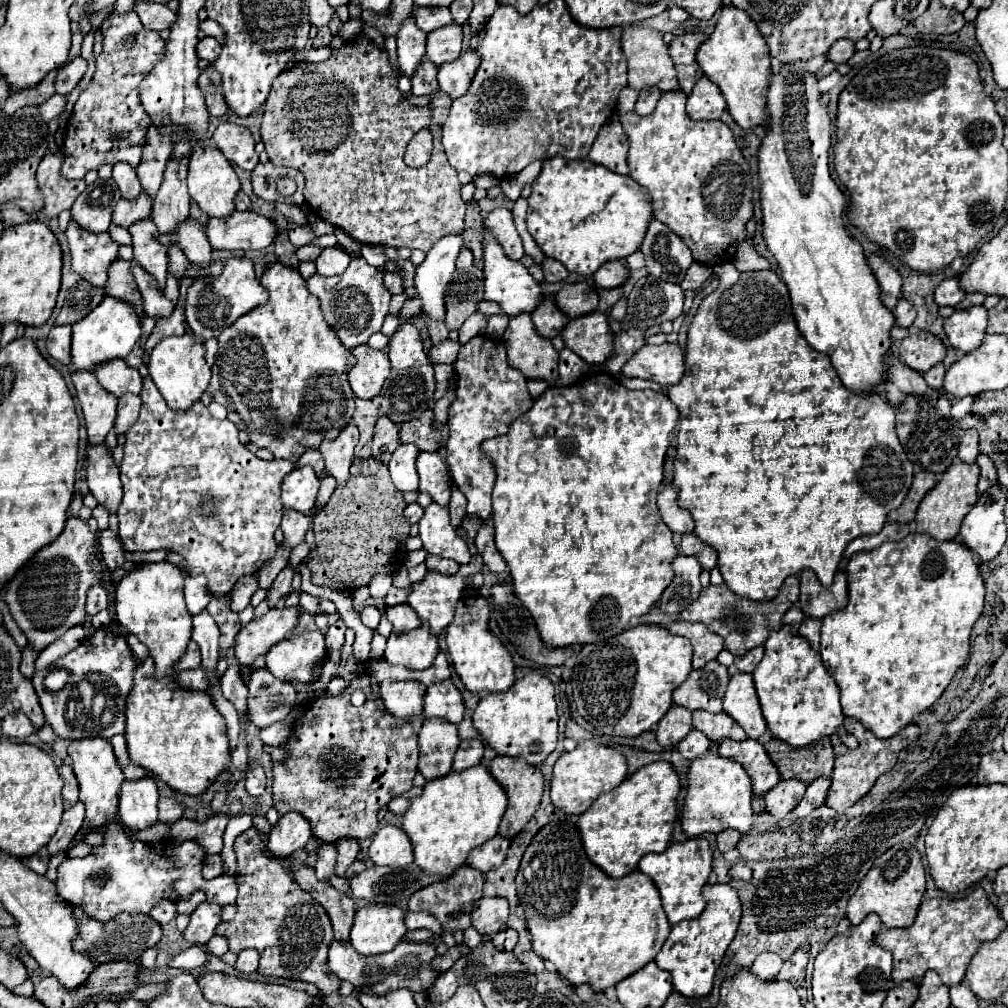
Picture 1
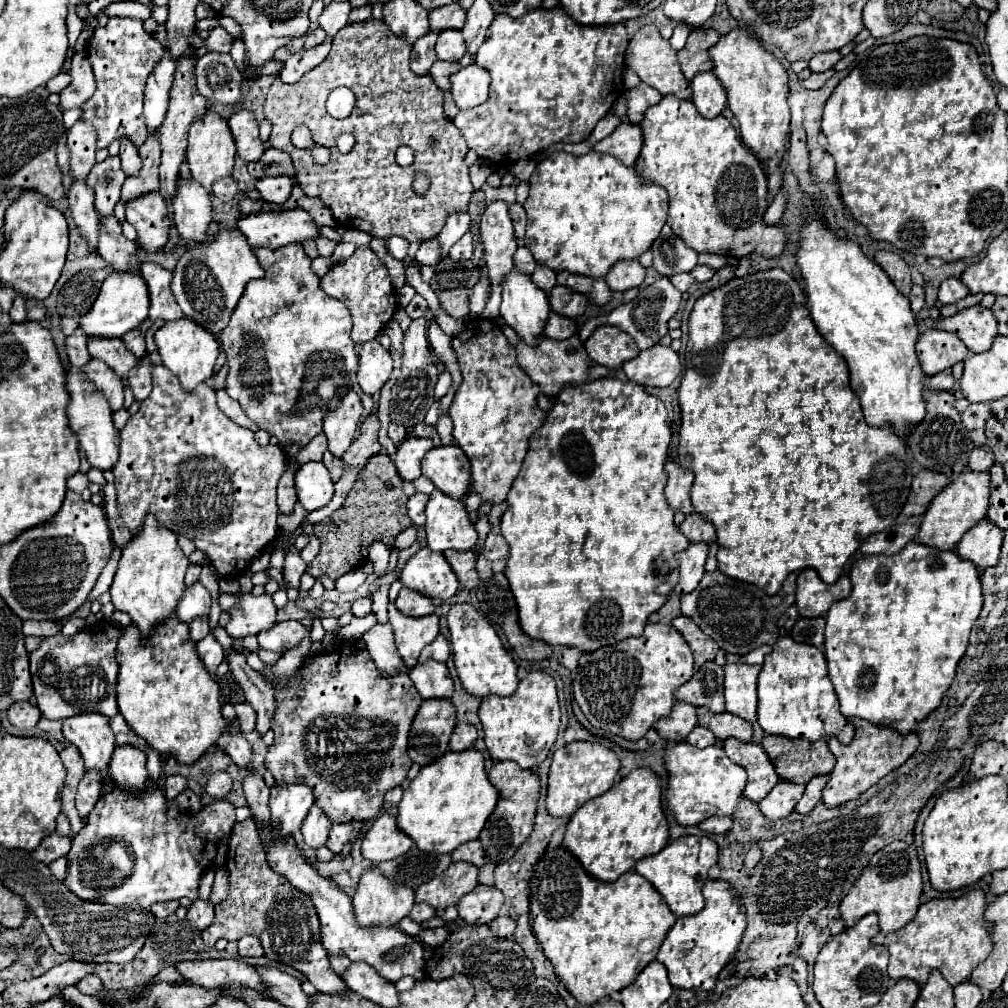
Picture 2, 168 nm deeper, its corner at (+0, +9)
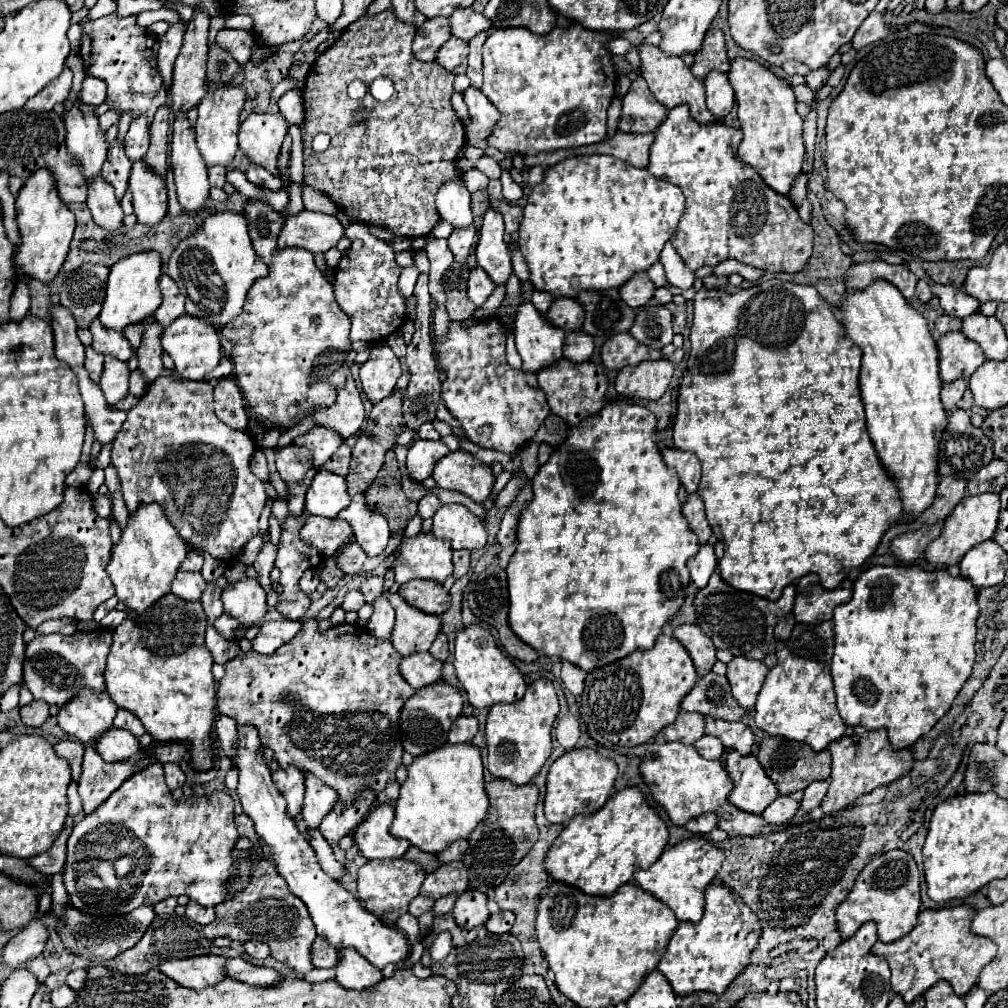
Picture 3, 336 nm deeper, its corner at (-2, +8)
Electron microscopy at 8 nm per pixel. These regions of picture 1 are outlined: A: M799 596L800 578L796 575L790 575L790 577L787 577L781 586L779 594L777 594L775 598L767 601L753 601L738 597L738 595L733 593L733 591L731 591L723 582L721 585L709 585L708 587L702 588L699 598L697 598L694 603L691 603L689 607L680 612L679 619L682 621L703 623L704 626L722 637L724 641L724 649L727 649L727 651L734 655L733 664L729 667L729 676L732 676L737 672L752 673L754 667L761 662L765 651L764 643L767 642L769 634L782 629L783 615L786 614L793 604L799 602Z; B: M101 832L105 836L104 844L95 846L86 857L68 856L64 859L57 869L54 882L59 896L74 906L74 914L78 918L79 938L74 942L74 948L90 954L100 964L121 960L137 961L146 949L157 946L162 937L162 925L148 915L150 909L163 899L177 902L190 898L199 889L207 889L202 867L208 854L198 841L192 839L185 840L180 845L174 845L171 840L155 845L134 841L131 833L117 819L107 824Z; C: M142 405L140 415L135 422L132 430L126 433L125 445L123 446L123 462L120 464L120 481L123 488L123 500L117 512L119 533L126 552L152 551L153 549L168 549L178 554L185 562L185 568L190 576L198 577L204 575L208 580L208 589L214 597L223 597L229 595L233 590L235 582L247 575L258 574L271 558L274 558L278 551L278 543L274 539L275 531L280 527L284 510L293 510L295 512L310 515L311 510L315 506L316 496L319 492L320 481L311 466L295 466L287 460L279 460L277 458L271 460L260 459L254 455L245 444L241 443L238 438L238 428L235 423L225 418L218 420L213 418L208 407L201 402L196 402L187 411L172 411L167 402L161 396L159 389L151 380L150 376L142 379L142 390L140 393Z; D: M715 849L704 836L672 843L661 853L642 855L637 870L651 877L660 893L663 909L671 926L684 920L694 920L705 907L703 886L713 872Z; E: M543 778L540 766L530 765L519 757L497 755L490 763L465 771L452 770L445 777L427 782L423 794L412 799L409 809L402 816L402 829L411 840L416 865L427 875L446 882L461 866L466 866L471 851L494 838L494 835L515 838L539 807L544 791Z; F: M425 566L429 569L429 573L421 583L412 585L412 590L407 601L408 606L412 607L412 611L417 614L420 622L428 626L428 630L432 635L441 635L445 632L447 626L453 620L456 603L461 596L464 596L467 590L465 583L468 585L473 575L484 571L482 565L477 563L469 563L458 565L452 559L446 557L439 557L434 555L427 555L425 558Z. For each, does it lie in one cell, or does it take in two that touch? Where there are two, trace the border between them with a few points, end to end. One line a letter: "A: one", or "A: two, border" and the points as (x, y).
A: two, border (763, 646), (750, 648), (744, 654), (734, 658)
B: two, border (74, 907), (78, 907), (89, 917), (102, 921), (116, 917), (121, 913), (147, 914)
C: two, border (295, 466), (280, 482), (279, 501), (284, 509)
D: one
E: two, border (487, 764), (488, 772), (503, 788), (507, 797), (507, 806), (499, 819), (498, 833)
F: two, border (460, 566), (456, 573), (450, 575), (429, 571)

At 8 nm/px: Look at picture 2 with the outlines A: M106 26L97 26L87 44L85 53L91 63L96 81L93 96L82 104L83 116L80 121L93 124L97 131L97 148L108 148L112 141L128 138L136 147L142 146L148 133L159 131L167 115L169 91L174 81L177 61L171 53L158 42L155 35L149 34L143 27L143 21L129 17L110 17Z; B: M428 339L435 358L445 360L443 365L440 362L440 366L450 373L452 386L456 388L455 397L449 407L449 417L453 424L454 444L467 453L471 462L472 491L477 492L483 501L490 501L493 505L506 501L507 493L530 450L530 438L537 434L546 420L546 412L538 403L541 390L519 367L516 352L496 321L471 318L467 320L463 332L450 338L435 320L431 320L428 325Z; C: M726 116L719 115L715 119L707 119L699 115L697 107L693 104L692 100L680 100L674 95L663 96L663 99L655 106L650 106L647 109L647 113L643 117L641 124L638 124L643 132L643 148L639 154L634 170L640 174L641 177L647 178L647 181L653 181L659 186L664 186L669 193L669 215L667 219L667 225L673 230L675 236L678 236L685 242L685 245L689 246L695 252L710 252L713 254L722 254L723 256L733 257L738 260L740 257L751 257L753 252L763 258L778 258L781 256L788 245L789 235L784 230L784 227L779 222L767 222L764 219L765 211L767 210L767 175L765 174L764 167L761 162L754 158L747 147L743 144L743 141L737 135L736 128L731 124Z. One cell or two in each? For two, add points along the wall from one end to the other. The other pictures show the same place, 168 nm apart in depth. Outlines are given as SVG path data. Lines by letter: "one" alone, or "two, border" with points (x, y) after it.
A: two, border (165, 50), (146, 78), (143, 88), (142, 114), (148, 132)
B: two, border (451, 338), (449, 345), (461, 376), (457, 389)
C: one

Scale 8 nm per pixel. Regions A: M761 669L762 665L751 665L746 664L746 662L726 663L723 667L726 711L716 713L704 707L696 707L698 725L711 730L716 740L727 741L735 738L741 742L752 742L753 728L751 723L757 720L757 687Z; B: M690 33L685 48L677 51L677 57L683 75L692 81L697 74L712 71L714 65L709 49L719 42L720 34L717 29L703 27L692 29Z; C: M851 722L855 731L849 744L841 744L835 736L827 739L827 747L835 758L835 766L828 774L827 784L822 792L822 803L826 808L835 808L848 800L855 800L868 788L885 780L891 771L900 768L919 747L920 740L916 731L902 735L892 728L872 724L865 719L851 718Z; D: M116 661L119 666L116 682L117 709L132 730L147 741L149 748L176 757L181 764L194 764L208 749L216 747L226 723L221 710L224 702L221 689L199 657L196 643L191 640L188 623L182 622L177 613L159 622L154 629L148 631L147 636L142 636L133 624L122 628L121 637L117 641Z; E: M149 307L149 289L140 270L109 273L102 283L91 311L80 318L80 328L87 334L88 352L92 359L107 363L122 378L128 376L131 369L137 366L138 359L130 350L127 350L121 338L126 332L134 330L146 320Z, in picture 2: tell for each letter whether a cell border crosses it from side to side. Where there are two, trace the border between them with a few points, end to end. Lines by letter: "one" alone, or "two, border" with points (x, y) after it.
A: two, border (725, 711), (738, 715), (750, 723)
B: one
C: one
D: one
E: two, border (88, 337), (104, 337), (120, 338)

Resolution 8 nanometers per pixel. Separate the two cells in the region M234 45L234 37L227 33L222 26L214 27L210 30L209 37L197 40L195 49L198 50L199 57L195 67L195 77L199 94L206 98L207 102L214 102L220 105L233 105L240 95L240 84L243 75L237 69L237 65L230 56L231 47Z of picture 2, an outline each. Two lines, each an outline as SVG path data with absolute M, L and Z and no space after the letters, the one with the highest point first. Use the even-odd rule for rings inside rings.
M217 26L210 30L210 34L207 39L197 40L195 49L198 50L199 54L209 51L230 53L232 45L234 45L234 37L227 33L222 26Z
M206 52L199 54L195 67L199 94L207 102L233 105L240 95L243 75L230 53Z

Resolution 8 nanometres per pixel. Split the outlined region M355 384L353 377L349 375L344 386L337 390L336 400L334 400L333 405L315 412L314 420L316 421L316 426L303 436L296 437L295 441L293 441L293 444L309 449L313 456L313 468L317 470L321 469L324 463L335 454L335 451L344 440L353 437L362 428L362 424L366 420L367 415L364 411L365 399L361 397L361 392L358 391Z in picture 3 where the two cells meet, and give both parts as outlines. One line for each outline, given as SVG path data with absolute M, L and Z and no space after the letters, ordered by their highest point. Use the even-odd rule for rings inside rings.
M352 376L337 390L333 405L319 410L314 414L316 426L329 428L346 440L353 437L364 424L366 412L364 411L364 398L356 387Z
M315 426L303 436L296 437L293 444L309 449L313 456L313 468L318 470L335 454L343 442L344 439L337 432L322 426Z

